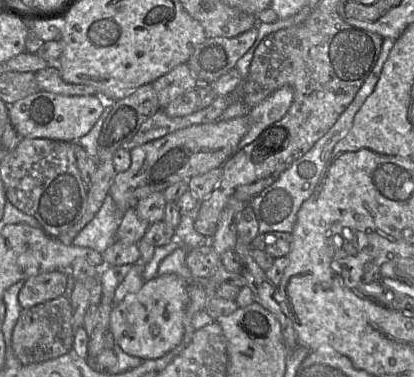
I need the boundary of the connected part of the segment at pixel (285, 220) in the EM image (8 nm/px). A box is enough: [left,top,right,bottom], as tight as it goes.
[250,39,396,234]

